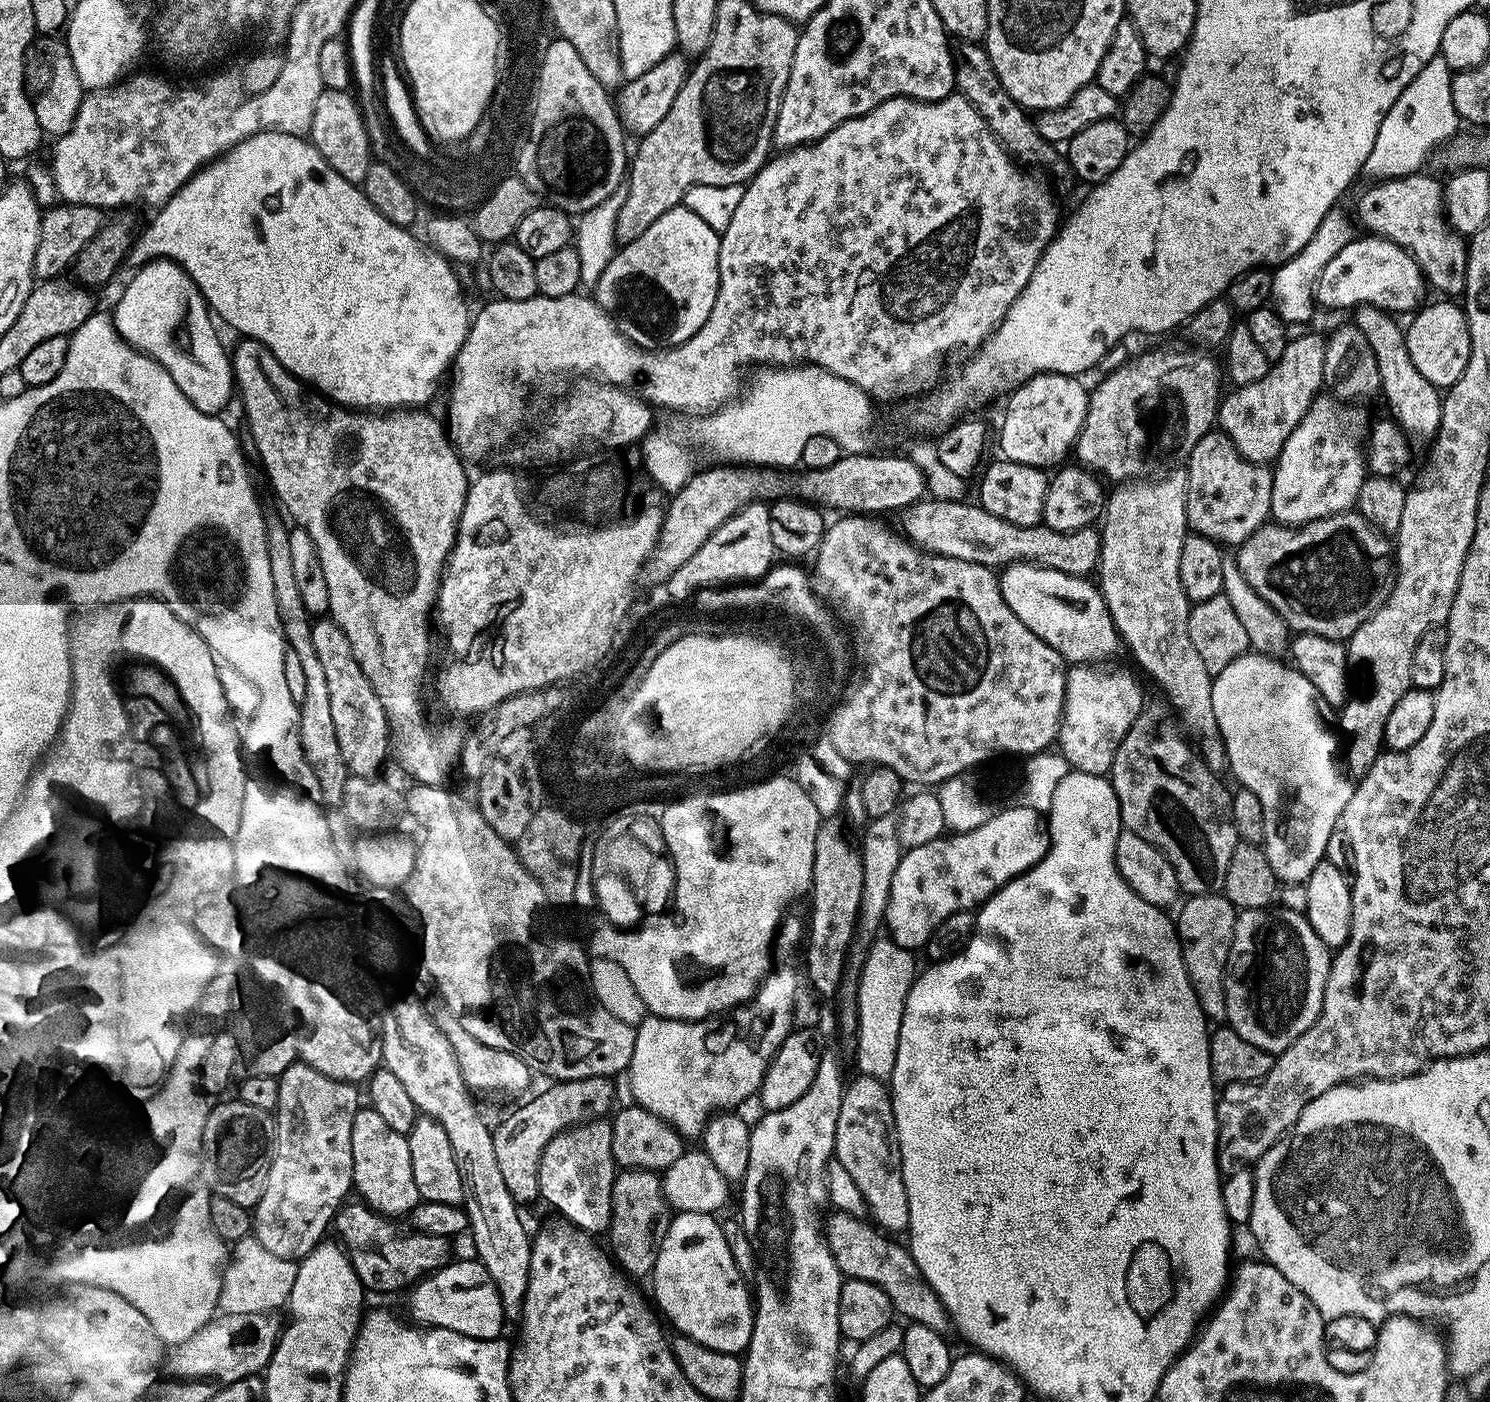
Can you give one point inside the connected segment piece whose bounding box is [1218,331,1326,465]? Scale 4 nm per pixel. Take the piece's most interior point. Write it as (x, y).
(1258, 418)

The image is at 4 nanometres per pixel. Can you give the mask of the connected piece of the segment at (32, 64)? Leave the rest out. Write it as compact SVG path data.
M37 35L33 39L24 55L24 87L28 89L41 133L49 132L52 138L64 134L74 122L86 89L78 82L78 70L74 70L67 43L59 35Z

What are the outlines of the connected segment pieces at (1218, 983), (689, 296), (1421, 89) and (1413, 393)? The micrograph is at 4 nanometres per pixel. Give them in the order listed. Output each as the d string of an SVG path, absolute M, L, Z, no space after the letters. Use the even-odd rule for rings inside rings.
M1214 892L1188 896L1185 901L1180 913L1174 916L1180 951L1184 953L1184 965L1205 1017L1212 1022L1223 1021L1228 1014L1224 980L1228 976L1228 955L1232 949L1238 910L1223 894Z
M677 206L666 210L658 222L652 223L643 234L638 234L634 242L623 245L602 272L594 287L594 299L612 317L616 328L627 340L634 342L639 348L663 350L676 348L682 342L694 338L706 318L710 318L710 310L714 310L714 302L718 298L718 250L720 249L720 233L710 230L698 214L690 209Z
M1437 54L1426 62L1426 66L1422 66L1422 70L1418 70L1406 90L1392 101L1390 110L1382 118L1378 138L1374 138L1374 150L1370 150L1363 166L1363 171L1369 172L1373 181L1392 180L1396 176L1421 171L1428 155L1439 144L1447 145L1457 135L1456 127L1461 127L1462 121L1454 106L1453 75L1454 69L1448 65L1446 58Z
M1363 304L1355 309L1354 323L1362 334L1366 334L1366 342L1370 342L1370 350L1374 350L1374 358L1378 358L1380 389L1382 396L1388 399L1391 419L1395 420L1408 436L1412 446L1418 444L1431 445L1440 431L1443 418L1441 389L1435 388L1422 374L1418 374L1418 366L1410 360L1410 350L1406 346L1406 332L1396 325L1397 317L1374 305Z

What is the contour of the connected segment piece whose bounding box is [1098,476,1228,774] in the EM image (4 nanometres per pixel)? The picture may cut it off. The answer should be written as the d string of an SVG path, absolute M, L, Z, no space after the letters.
M1176 476L1156 485L1140 483L1144 482L1121 483L1107 497L1104 528L1099 529L1098 587L1120 631L1123 647L1132 651L1141 668L1180 710L1179 719L1182 724L1184 719L1183 727L1192 728L1196 735L1204 764L1220 774L1228 768L1228 755L1214 718L1214 676L1206 670L1198 650L1194 650L1194 642L1190 642L1190 601L1180 577L1182 550L1190 532L1186 514L1188 490L1185 481Z

